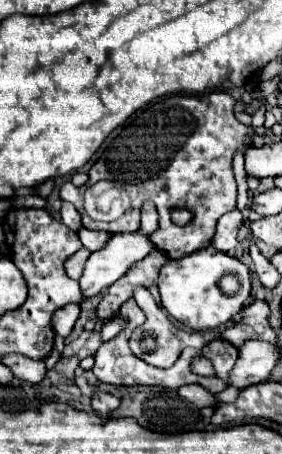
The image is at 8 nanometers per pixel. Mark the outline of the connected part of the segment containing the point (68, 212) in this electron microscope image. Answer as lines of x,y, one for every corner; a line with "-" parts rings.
63,201
63,205
61,205
61,219
63,219
63,223
69,227
69,229
73,229
73,231
79,231
83,225
81,225
81,215
77,213
77,209
71,205
71,203
65,203

